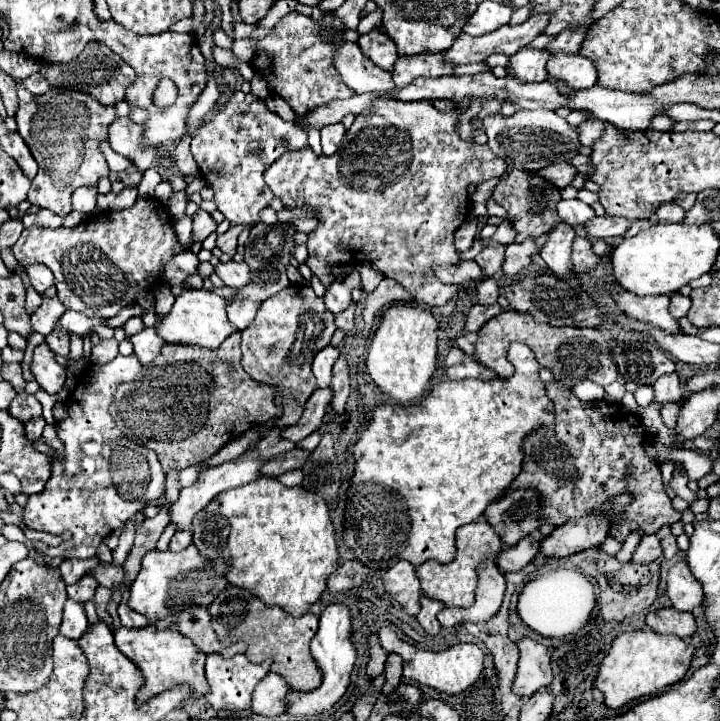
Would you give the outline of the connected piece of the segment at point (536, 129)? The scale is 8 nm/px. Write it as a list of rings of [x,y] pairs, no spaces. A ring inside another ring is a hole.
[[[517,110],[513,116],[505,118],[501,114],[487,116],[483,128],[489,138],[489,148],[507,162],[507,166],[519,170],[539,170],[539,166],[549,166],[553,162],[565,162],[579,154],[579,130],[571,126],[565,118],[557,116],[553,110]]]

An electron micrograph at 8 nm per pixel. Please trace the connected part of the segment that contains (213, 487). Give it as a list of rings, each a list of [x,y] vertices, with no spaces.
[[[271,428],[257,444],[255,448],[249,448],[245,450],[239,458],[235,460],[229,460],[229,462],[223,462],[219,466],[213,466],[213,468],[207,468],[199,480],[189,486],[189,488],[183,488],[177,502],[171,506],[171,522],[177,524],[179,530],[189,530],[191,528],[191,520],[195,518],[197,512],[201,512],[217,494],[229,490],[229,488],[235,488],[235,486],[243,486],[243,484],[249,484],[249,482],[255,482],[259,476],[261,476],[261,468],[273,458],[273,456],[279,456],[279,454],[285,454],[289,450],[295,448],[295,442],[289,442],[281,436],[285,428]]]

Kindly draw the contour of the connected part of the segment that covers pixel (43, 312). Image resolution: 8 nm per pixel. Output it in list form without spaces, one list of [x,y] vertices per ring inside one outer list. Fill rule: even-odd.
[[[43,298],[43,304],[39,306],[39,310],[35,314],[31,314],[31,326],[35,332],[41,334],[51,334],[55,322],[59,320],[59,316],[65,312],[65,306],[57,300],[57,298]]]

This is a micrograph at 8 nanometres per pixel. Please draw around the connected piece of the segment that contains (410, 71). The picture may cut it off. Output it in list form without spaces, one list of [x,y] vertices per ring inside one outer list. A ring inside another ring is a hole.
[[[421,52],[415,56],[399,56],[391,74],[395,88],[403,88],[415,78],[439,78],[453,74],[453,64],[445,62],[443,52]]]

